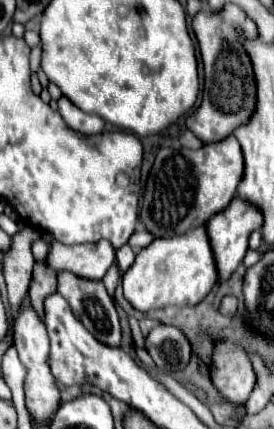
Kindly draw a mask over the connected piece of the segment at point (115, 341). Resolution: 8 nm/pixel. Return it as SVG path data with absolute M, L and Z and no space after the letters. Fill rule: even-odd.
M66 273L58 275L58 293L70 303L74 317L104 345L108 347L120 347L120 337L122 337L122 329L120 329L120 321L112 303L112 297L106 293L104 283L86 283L84 279L74 279L74 275Z

